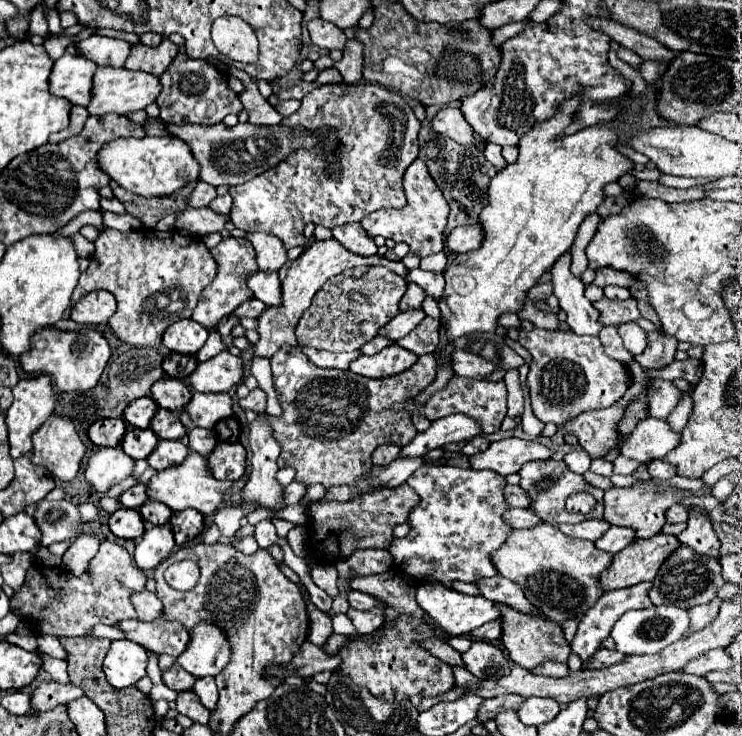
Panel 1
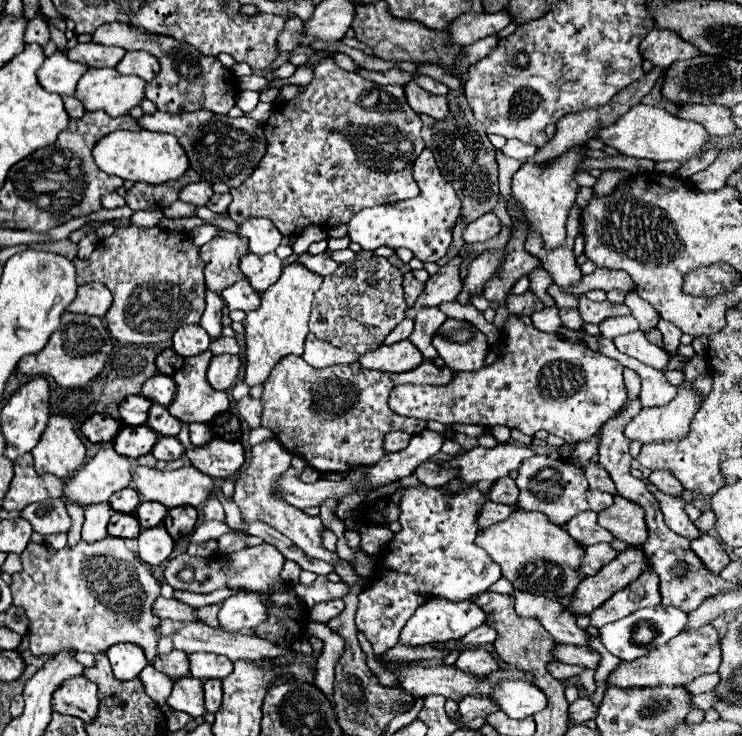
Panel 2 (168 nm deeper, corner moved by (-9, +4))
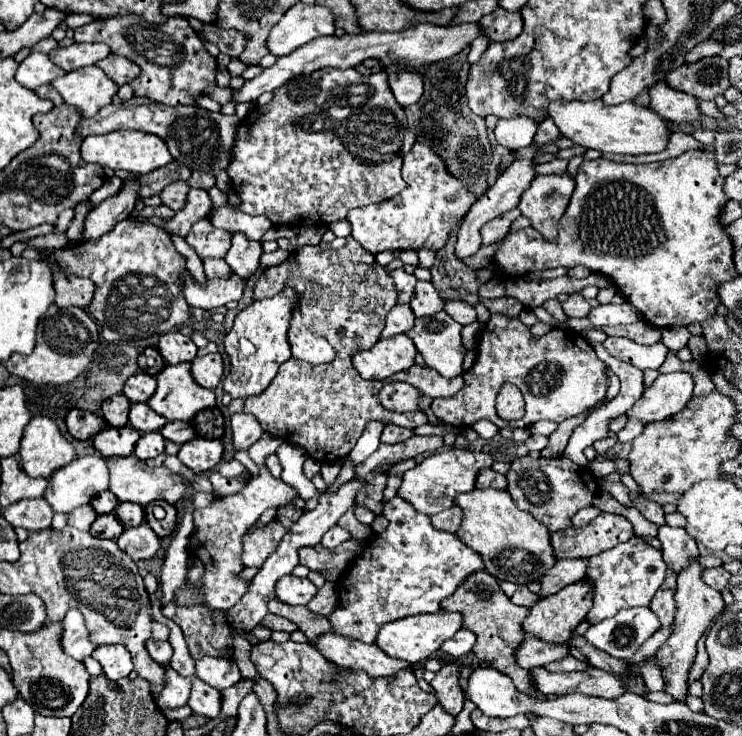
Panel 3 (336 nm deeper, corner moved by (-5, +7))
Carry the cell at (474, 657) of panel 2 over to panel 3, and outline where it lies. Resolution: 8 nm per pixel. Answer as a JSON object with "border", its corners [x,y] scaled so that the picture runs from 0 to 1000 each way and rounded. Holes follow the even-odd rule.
{"border":[[[600,902],[581,927],[586,948],[592,951],[594,962],[600,962],[600,967],[605,967],[608,973],[616,973],[624,965],[627,954],[627,948],[621,946],[616,916],[619,916],[619,902]]]}

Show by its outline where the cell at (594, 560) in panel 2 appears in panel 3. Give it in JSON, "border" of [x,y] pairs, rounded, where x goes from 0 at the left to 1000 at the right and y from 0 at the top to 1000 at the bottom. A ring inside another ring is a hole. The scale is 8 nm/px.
{"border":[[[770,758],[751,761],[748,769],[740,777],[735,777],[735,783],[729,785],[729,791],[726,791],[729,793],[729,804],[724,810],[735,813],[740,807],[753,804],[756,799],[761,799],[767,793],[780,791],[788,783],[788,772],[791,772],[791,761],[788,758],[780,758],[780,761],[770,761]]]}

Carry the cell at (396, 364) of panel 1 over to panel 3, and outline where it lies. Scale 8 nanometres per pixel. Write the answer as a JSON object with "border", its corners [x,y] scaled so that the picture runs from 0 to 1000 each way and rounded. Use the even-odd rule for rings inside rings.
{"border":[[[540,454],[527,459],[511,459],[503,473],[476,481],[473,492],[487,514],[519,516],[540,503],[554,500],[559,481],[562,476],[557,465],[546,454]]]}

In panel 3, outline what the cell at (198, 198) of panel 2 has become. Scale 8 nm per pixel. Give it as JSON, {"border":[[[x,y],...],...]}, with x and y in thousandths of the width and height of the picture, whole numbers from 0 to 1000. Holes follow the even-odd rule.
{"border":[[[233,247],[228,250],[217,264],[217,274],[230,283],[230,285],[244,285],[249,280],[249,269],[252,269],[252,261],[255,261],[255,250],[252,247]]]}

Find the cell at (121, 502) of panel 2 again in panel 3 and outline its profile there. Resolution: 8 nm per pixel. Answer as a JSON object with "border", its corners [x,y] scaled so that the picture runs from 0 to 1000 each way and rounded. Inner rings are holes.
{"border":[[[142,666],[142,668],[133,668],[133,671],[120,682],[120,688],[123,688],[131,698],[150,698],[152,690],[158,688],[158,677],[155,677],[147,666]]]}

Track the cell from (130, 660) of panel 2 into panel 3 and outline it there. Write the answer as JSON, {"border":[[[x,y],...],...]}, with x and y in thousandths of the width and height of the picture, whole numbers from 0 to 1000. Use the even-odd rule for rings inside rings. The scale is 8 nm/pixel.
{"border":[[[160,875],[152,878],[131,878],[125,886],[125,894],[139,905],[139,913],[147,924],[171,921],[179,910],[179,899],[174,891],[174,883],[168,883]]]}

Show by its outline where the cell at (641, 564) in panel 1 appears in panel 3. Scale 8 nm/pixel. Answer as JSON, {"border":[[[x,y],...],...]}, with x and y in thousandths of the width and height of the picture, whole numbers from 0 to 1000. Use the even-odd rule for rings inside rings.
{"border":[[[775,791],[764,796],[761,802],[743,807],[737,813],[729,813],[721,823],[713,826],[713,837],[705,842],[705,859],[716,861],[726,870],[737,870],[743,875],[761,875],[770,867],[770,859],[788,842],[788,834],[794,832],[799,821],[799,804],[791,791]]]}

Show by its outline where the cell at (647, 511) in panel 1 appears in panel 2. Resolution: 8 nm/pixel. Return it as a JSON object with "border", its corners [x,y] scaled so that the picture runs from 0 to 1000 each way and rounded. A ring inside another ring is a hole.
{"border":[[[829,673],[829,683],[807,697],[807,711],[834,735],[845,740],[867,740],[875,721],[869,716],[869,694],[864,689],[848,683],[848,678],[837,678]]]}

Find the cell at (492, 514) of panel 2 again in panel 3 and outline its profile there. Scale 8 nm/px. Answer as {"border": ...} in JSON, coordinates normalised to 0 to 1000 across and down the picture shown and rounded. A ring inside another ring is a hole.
{"border":[[[611,688],[600,696],[581,701],[581,712],[584,712],[584,717],[597,720],[597,723],[616,723],[616,717],[621,712],[621,690]]]}

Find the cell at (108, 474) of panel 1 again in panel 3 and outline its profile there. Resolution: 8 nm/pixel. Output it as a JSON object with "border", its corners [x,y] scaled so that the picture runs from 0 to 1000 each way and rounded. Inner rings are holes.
{"border":[[[136,617],[109,620],[63,649],[63,682],[71,696],[93,698],[147,660],[147,636]]]}

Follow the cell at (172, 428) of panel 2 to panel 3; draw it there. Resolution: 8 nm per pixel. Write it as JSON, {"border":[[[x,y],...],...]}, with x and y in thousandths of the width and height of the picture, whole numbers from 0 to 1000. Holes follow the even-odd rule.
{"border":[[[177,549],[174,554],[174,579],[182,582],[185,587],[212,587],[217,579],[222,579],[222,568],[206,560],[198,549]]]}

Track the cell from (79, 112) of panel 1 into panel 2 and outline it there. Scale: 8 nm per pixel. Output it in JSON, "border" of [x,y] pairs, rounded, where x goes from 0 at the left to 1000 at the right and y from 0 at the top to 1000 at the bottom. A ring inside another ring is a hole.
{"border":[[[85,132],[85,137],[88,137],[88,148],[93,151],[96,162],[109,162],[109,156],[115,156],[115,145],[112,145],[112,140],[106,135]]]}

